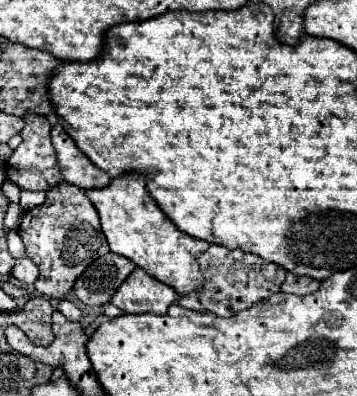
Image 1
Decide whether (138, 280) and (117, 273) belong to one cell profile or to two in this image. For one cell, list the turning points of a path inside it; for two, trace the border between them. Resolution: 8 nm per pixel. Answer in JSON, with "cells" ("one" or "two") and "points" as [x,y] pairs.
{"cells":"two","points":[[110,302],[111,297],[117,292],[123,281],[136,268]]}

